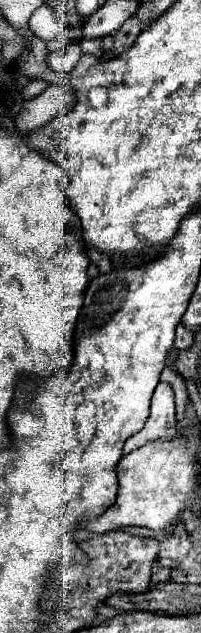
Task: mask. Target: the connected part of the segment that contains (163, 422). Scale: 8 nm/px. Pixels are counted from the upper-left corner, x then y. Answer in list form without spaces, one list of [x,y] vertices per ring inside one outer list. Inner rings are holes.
[[[160,383],[154,391],[152,405],[150,405],[150,417],[144,429],[126,441],[124,453],[140,449],[148,441],[172,439],[176,437],[176,433],[178,429],[176,429],[176,417],[174,417],[174,391],[170,385]]]

